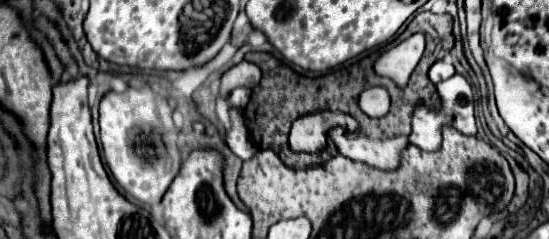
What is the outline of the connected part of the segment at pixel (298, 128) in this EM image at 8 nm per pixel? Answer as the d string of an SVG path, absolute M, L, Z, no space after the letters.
M316 112L302 116L292 124L288 136L289 146L294 152L320 152L326 146L326 124L328 128L338 124L352 128L354 122L356 120L352 116L340 112Z

